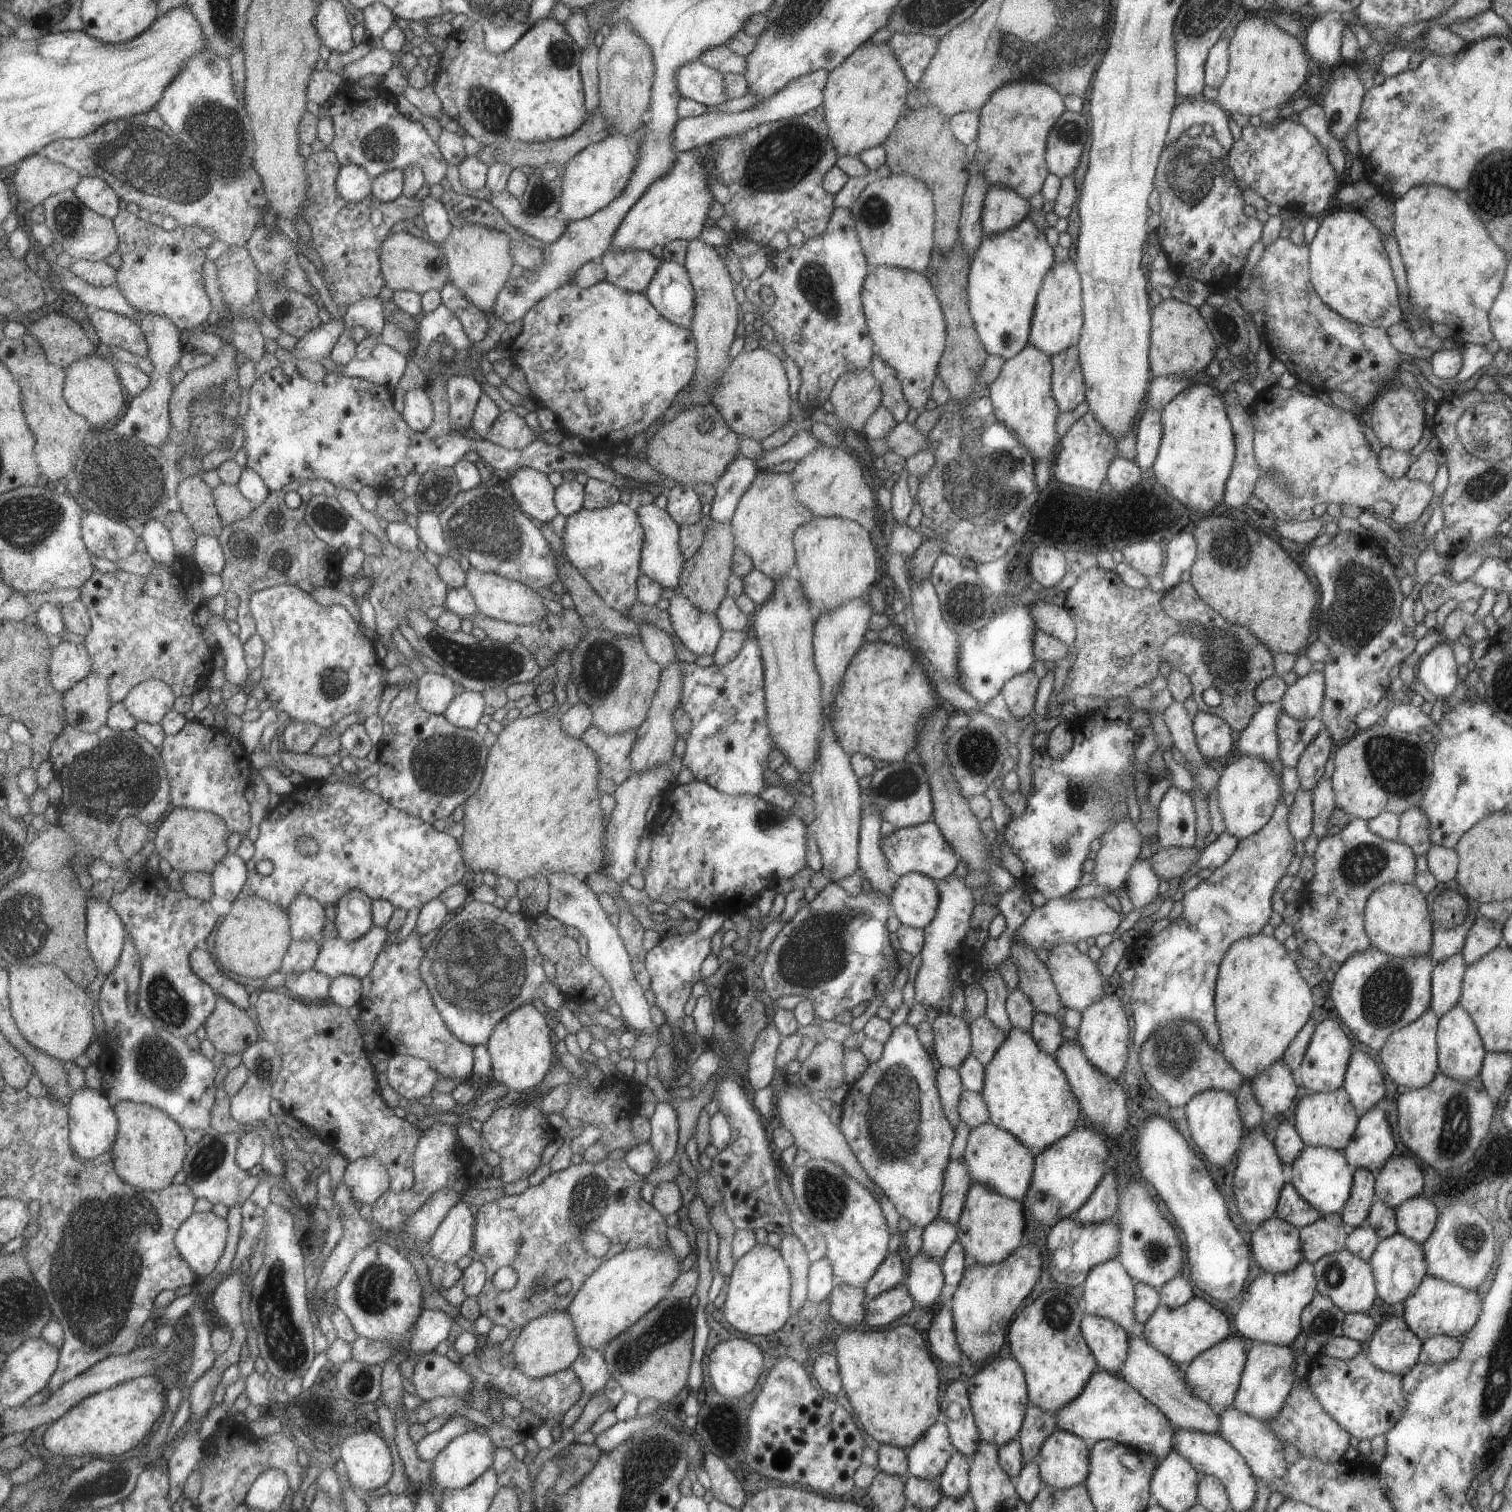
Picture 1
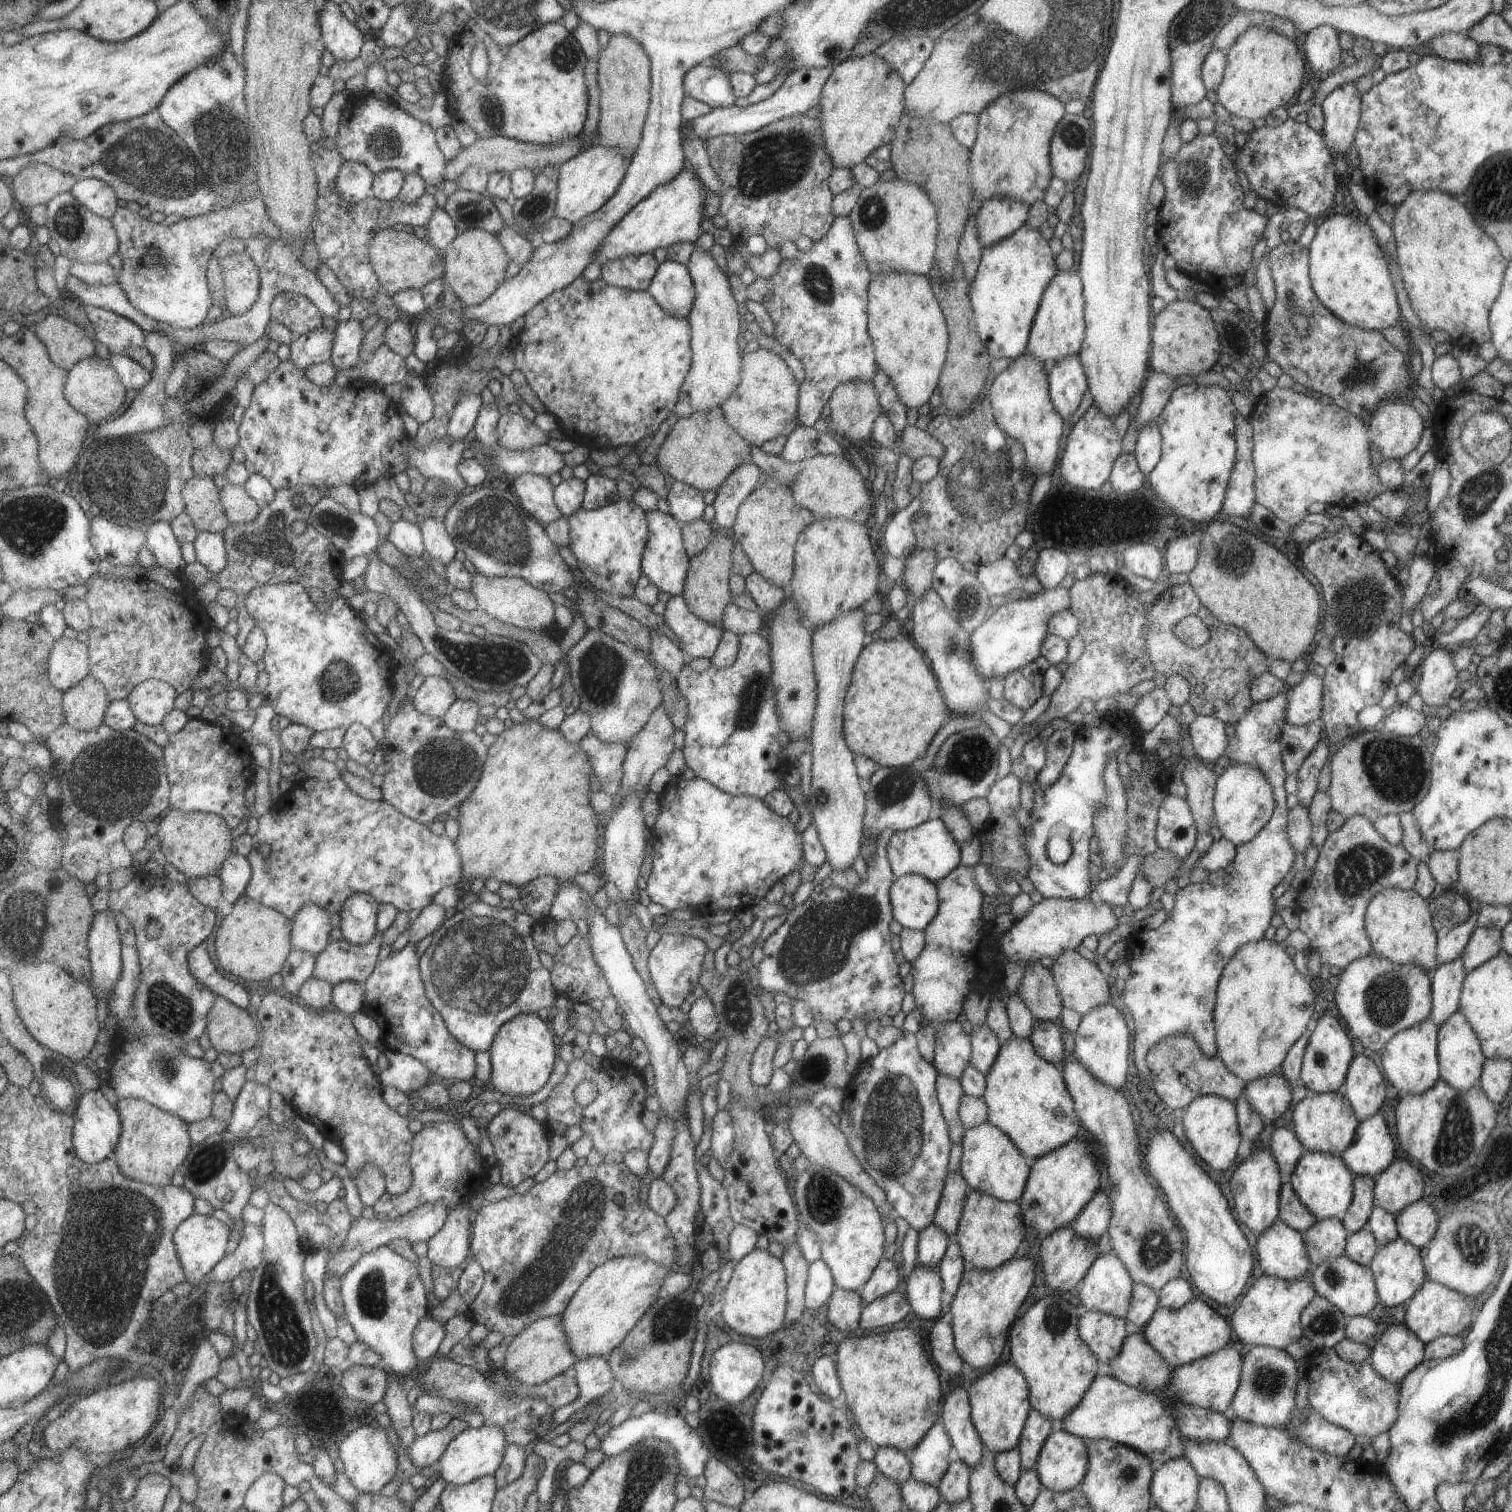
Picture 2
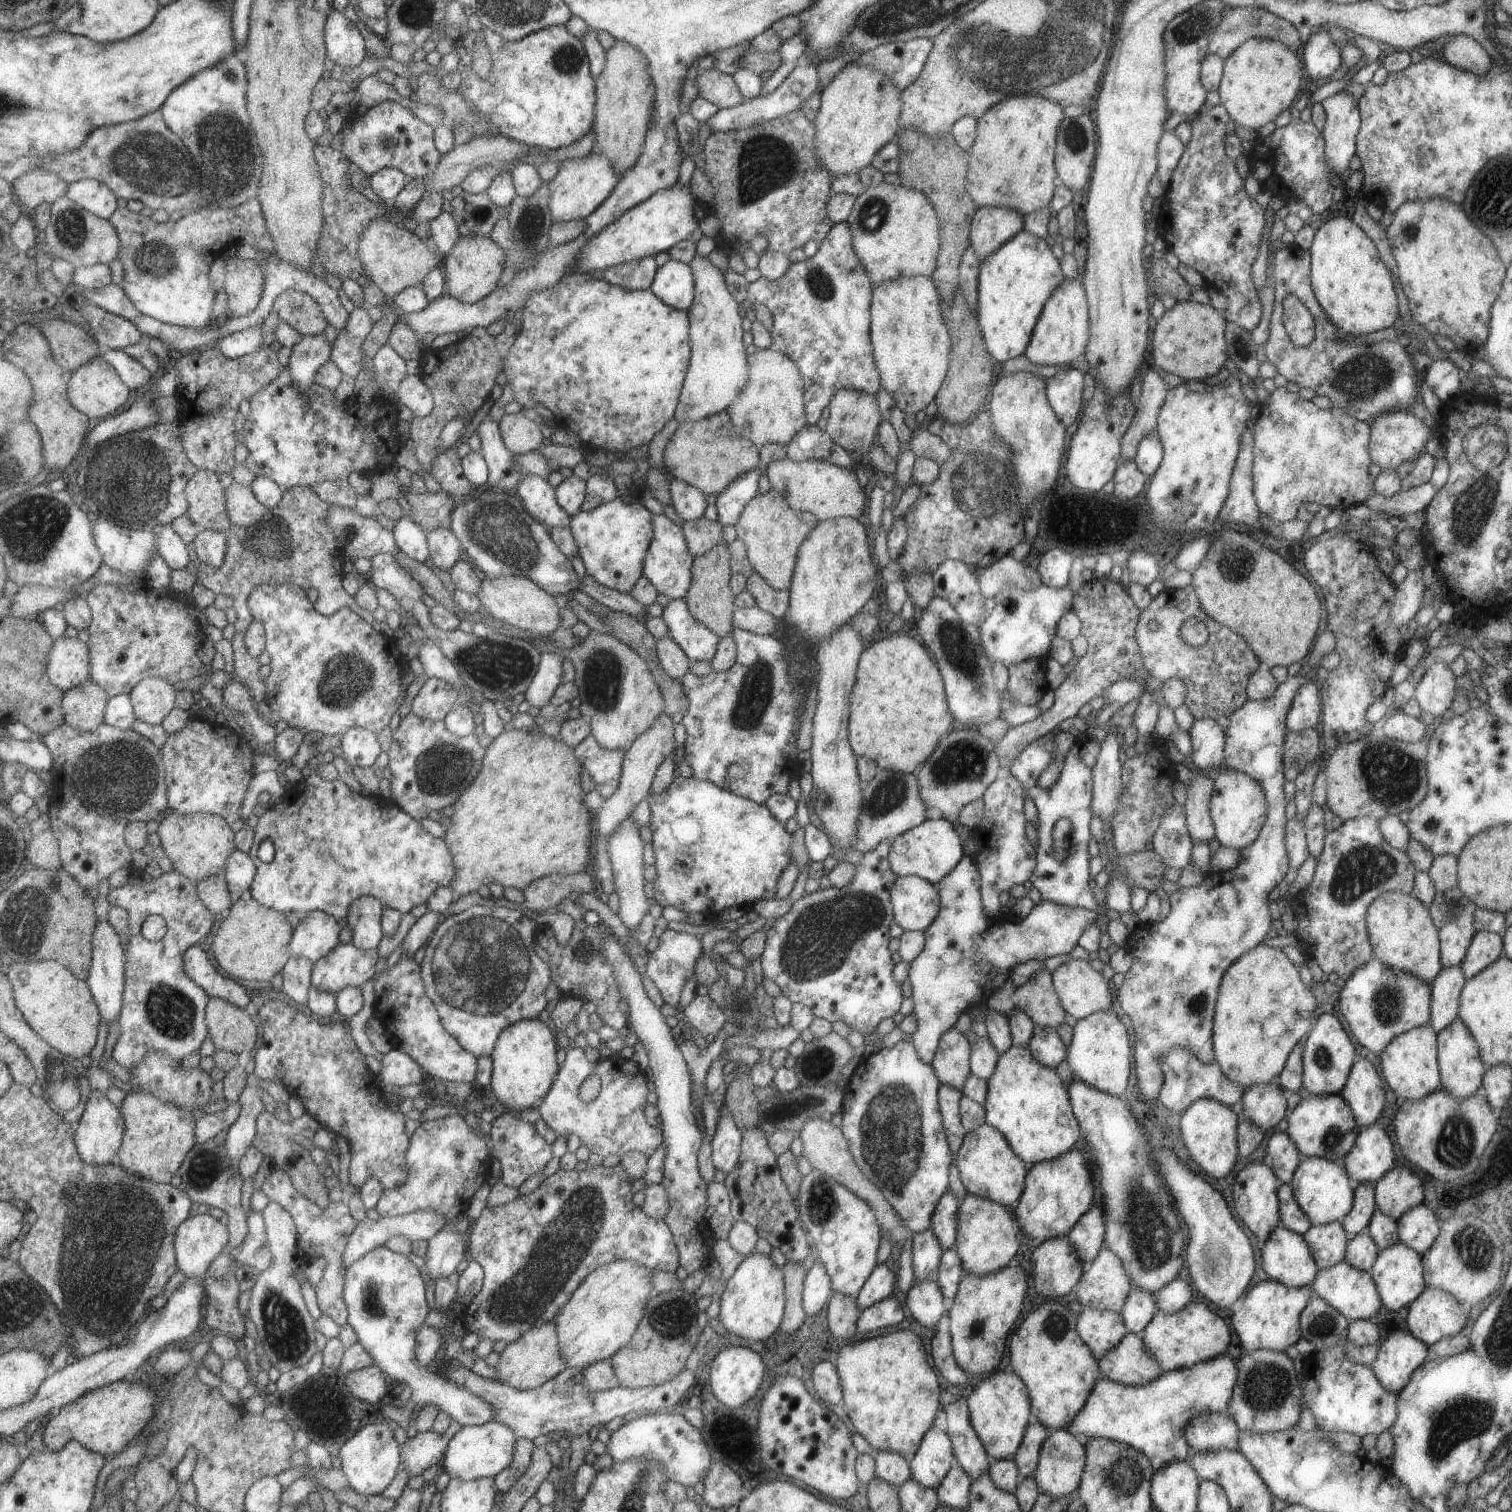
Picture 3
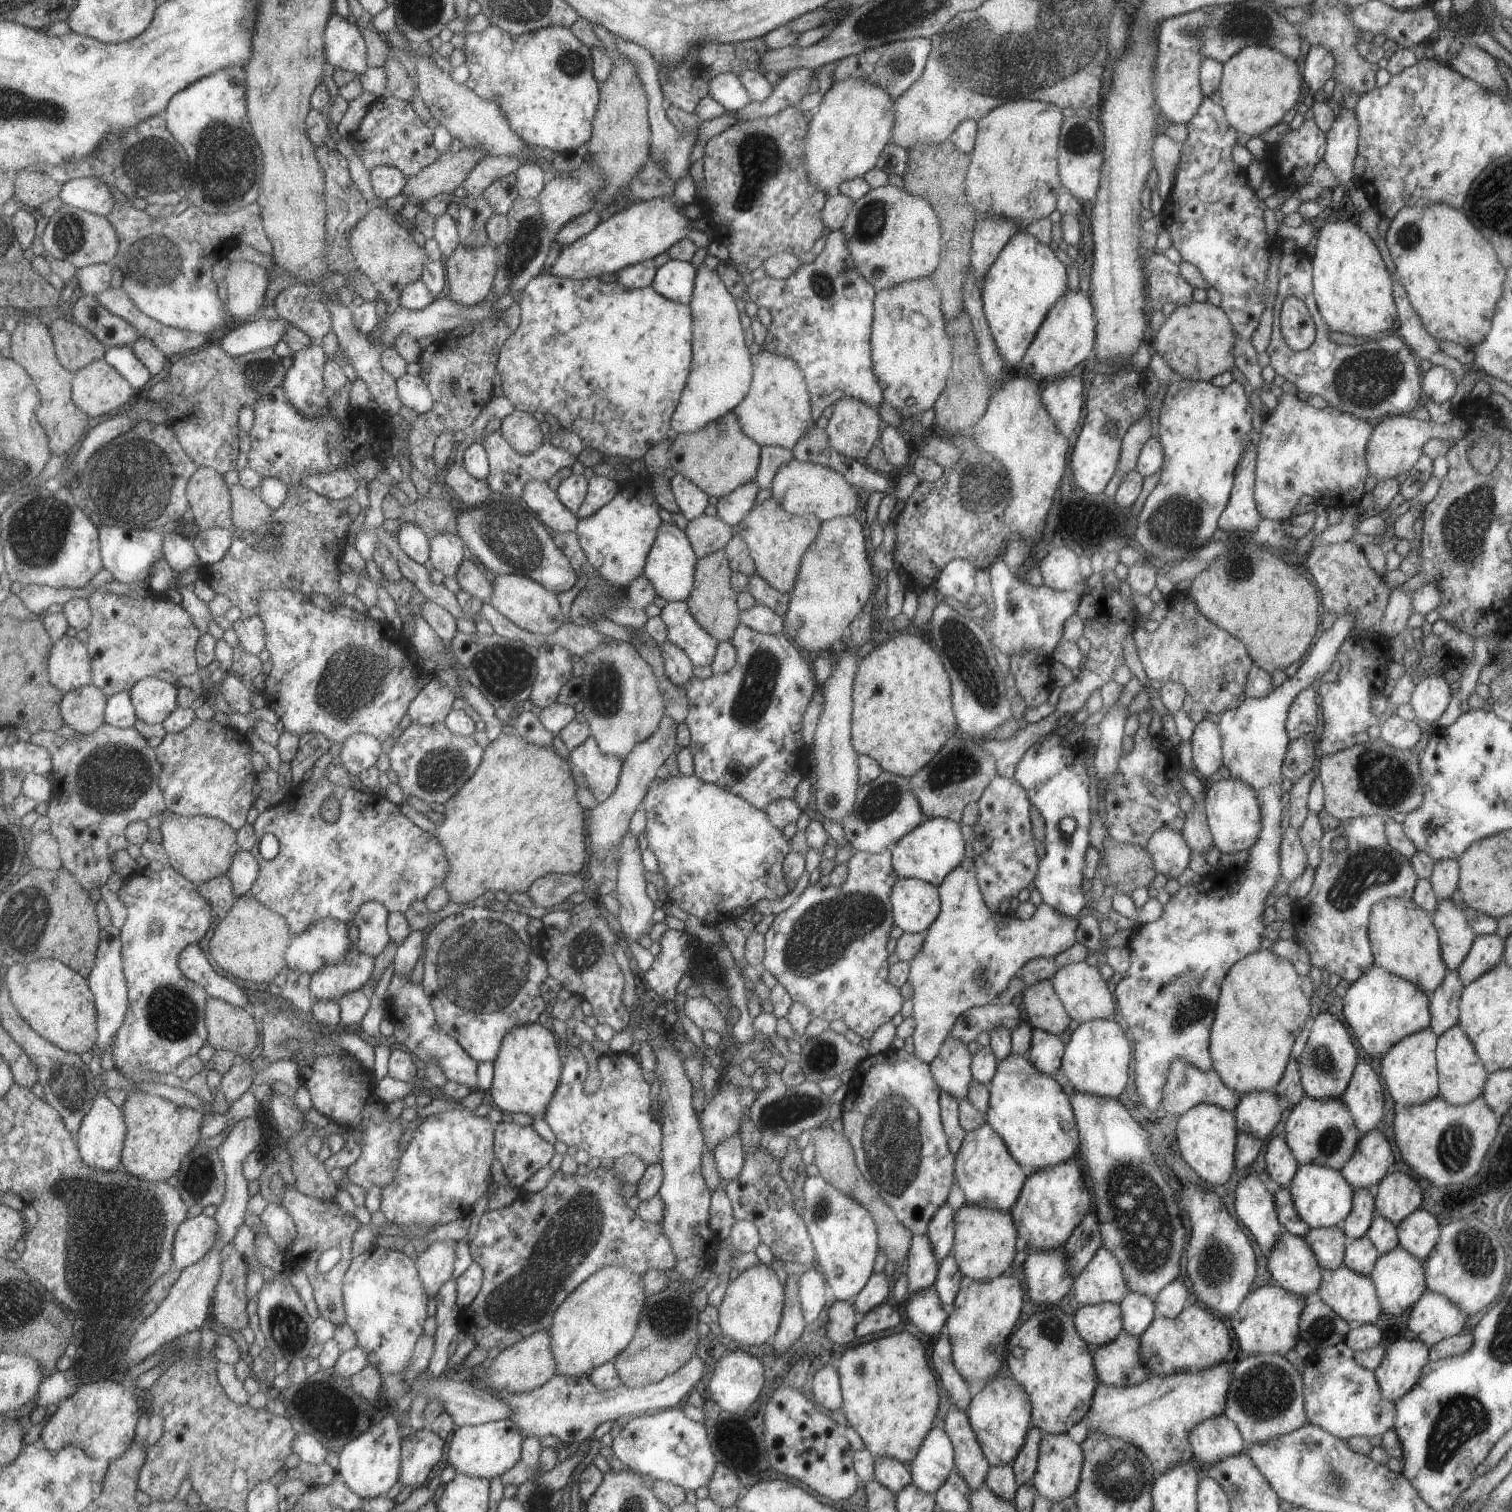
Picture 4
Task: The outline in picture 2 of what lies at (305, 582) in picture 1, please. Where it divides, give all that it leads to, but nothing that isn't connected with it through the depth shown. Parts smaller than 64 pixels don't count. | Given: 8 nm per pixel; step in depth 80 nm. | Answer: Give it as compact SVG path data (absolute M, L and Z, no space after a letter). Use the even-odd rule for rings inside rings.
M295 486L287 489L280 489L277 492L277 498L273 500L269 506L262 508L260 517L255 521L249 522L249 524L235 524L229 526L222 534L225 536L227 551L228 551L228 566L222 572L212 572L205 564L200 564L196 561L193 564L189 564L185 572L187 573L188 579L193 582L194 585L202 585L206 582L217 584L220 591L222 590L233 590L238 596L238 604L236 610L238 611L238 619L236 620L240 626L239 636L237 640L241 642L241 646L245 647L249 634L253 633L257 622L253 618L252 614L249 613L247 606L247 599L249 594L252 593L257 586L265 586L266 583L274 584L277 583L298 583L301 584L305 589L317 590L320 589L324 596L319 603L319 608L323 612L331 610L333 602L337 598L343 598L339 595L339 588L344 581L344 570L346 565L345 556L333 545L333 542L326 538L317 530L309 520L311 520L311 514L313 514L313 506L319 504L321 500L321 492L319 488L315 486ZM295 496L302 496L304 498L303 504L295 507L292 504L292 499Z

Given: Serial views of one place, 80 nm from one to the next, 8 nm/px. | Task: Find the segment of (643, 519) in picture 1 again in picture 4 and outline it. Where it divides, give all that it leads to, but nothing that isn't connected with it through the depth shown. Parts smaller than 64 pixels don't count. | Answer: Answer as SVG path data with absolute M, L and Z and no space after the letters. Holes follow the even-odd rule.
M661 522L653 545L650 547L644 565L644 578L649 580L657 596L665 601L686 601L693 589L696 561L684 532L675 524Z

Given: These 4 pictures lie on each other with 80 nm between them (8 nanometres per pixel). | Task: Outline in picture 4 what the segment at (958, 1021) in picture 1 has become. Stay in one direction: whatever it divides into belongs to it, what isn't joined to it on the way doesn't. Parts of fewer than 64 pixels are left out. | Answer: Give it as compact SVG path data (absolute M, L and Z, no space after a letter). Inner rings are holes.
M948 1035L937 1056L928 1064L940 1091L953 1096L958 1102L966 1097L967 1088L973 1080L970 1070L971 1058L967 1046Z

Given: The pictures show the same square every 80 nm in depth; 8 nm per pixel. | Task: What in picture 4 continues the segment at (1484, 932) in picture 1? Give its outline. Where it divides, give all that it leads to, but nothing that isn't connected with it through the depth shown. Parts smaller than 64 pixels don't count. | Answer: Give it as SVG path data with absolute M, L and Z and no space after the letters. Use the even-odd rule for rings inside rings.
M1496 934L1476 936L1463 963L1455 970L1463 986L1477 980L1503 960L1504 940Z

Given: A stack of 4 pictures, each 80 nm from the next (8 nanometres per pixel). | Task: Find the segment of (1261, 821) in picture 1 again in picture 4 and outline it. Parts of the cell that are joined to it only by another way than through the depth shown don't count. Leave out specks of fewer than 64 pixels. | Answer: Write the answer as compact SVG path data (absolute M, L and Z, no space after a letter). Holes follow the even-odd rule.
M1232 775L1229 778L1216 777L1204 796L1206 821L1212 837L1212 845L1220 853L1234 854L1246 851L1258 840L1261 829L1259 804L1254 791L1244 781Z

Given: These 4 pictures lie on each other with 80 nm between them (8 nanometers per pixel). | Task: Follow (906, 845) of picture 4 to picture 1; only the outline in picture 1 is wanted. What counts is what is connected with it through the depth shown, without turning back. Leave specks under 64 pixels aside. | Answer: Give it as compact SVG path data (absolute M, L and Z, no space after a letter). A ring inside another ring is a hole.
M932 820L915 826L895 829L891 834L883 835L880 840L880 849L886 858L893 878L905 873L916 872L925 875L934 882L940 881L941 878L953 873L957 862L960 861L953 854Z

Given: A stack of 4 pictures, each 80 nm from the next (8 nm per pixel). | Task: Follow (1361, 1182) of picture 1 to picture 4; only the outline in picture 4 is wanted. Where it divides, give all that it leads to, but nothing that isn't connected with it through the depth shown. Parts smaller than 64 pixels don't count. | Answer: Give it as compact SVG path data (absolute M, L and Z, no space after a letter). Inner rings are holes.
M1355 1189L1351 1210L1337 1225L1349 1240L1360 1238L1367 1233L1375 1210L1374 1197L1369 1189Z

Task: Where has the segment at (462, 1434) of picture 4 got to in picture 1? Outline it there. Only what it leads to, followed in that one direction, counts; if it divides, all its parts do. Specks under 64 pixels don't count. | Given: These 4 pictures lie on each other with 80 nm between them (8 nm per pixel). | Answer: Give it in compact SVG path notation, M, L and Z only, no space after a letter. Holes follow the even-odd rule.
M469 1431L453 1438L432 1460L430 1475L433 1487L442 1490L463 1489L471 1484L486 1468L492 1466L493 1443L486 1434Z

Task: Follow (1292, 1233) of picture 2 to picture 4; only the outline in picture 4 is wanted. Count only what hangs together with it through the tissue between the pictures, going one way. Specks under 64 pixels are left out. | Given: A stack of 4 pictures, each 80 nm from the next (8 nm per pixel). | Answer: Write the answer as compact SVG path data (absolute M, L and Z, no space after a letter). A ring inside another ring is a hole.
M1283 1230L1266 1258L1272 1282L1281 1289L1305 1299L1316 1293L1322 1269L1303 1237Z

